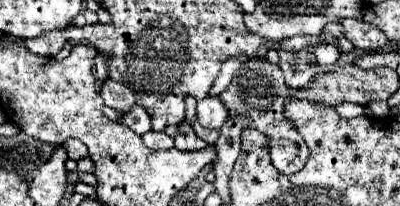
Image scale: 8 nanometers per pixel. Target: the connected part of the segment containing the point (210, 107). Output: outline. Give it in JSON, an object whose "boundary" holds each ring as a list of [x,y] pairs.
{"boundary":[[[205,97],[197,101],[197,121],[207,129],[221,129],[227,119],[225,107],[219,103],[217,97]]]}

